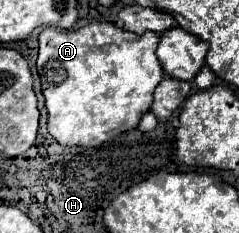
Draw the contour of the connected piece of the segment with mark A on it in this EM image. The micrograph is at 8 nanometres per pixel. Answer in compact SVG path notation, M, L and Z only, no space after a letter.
M89 23L77 31L43 29L37 71L49 115L49 135L63 147L99 147L135 129L151 109L153 91L165 77L155 55L157 45L157 33L135 35L113 23Z

